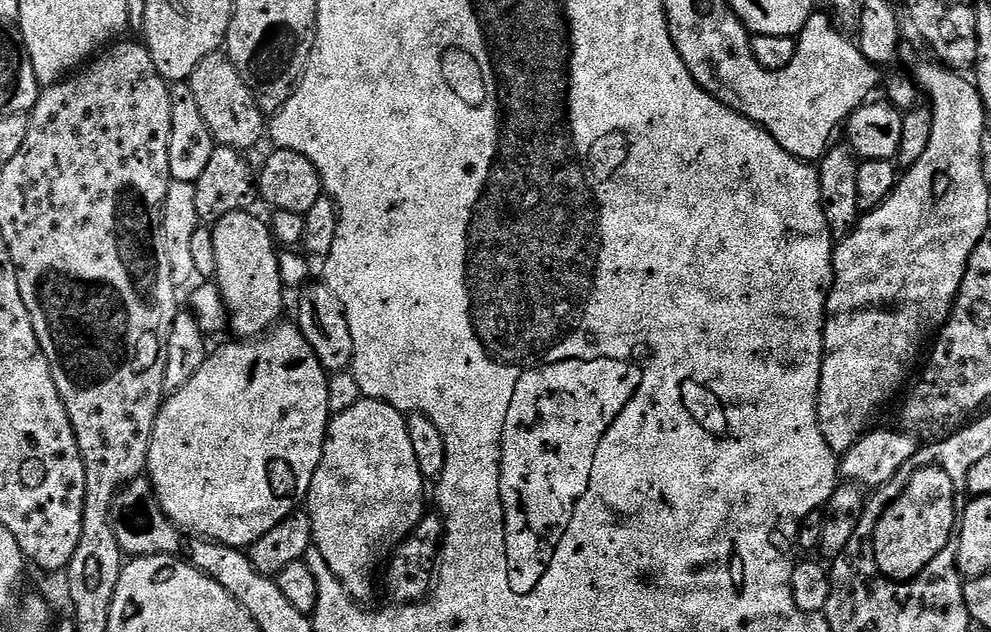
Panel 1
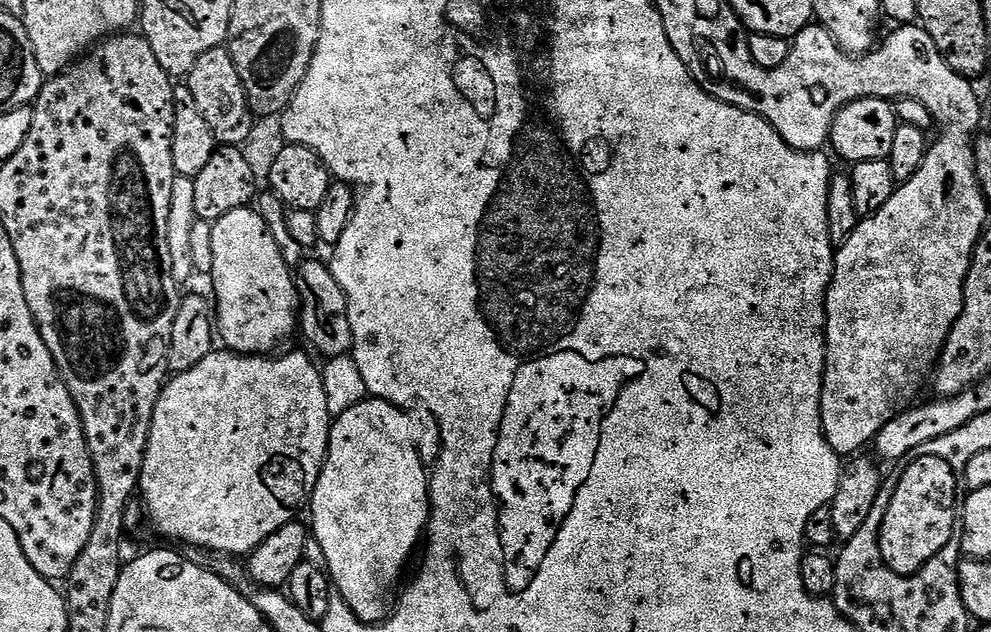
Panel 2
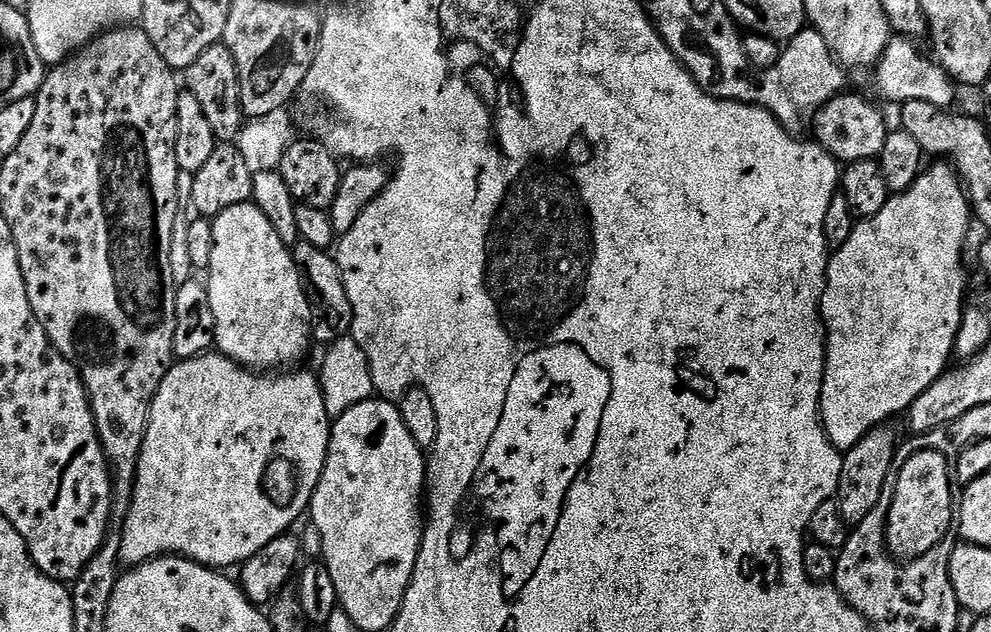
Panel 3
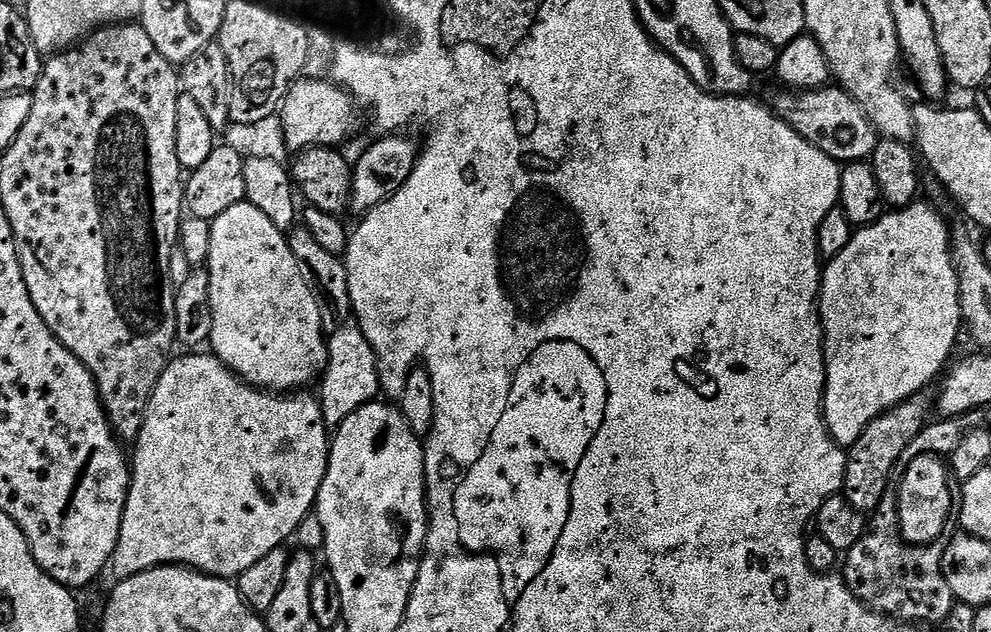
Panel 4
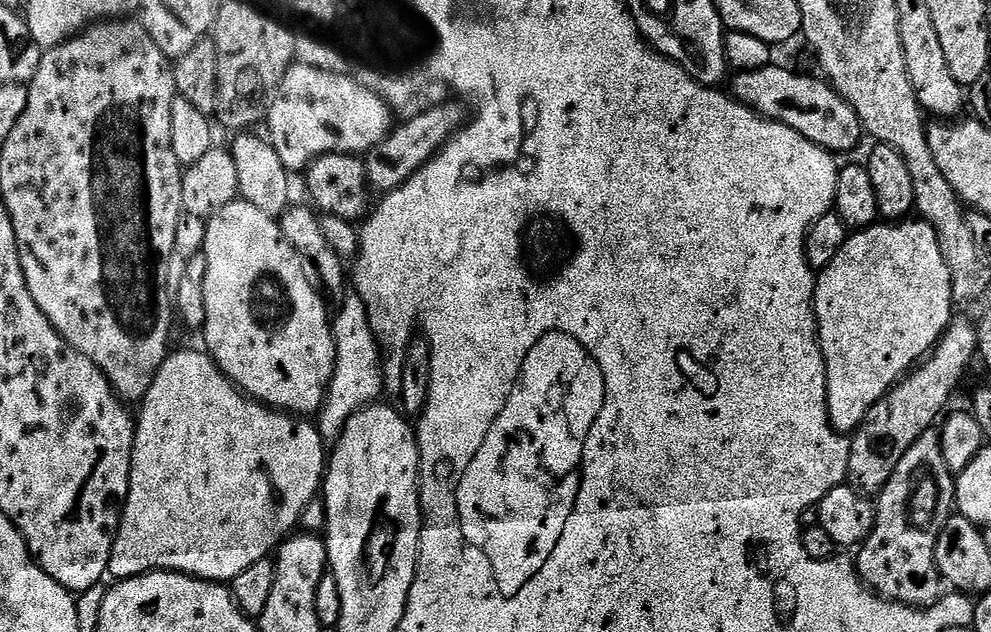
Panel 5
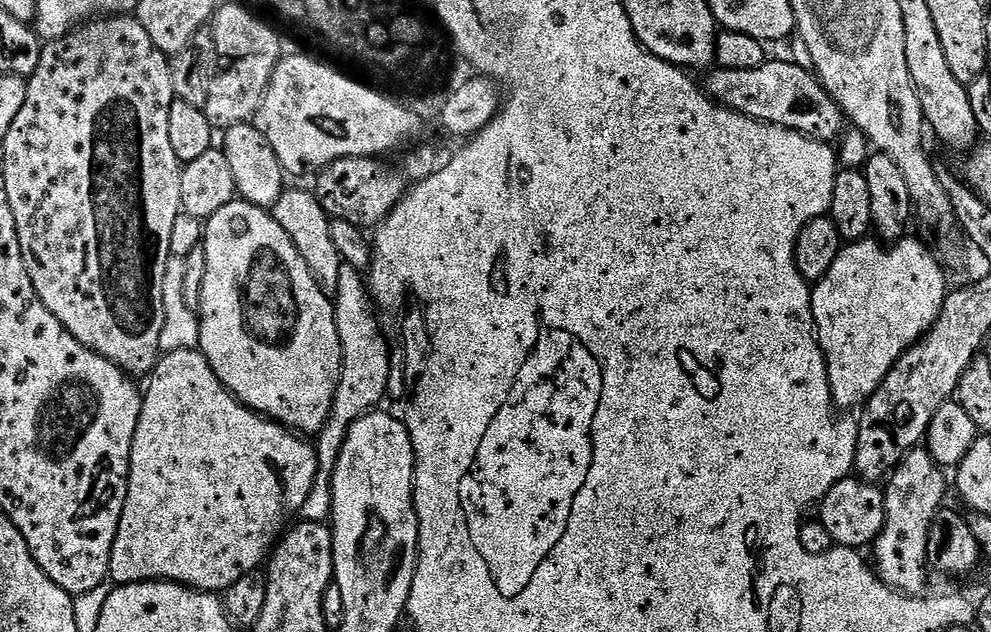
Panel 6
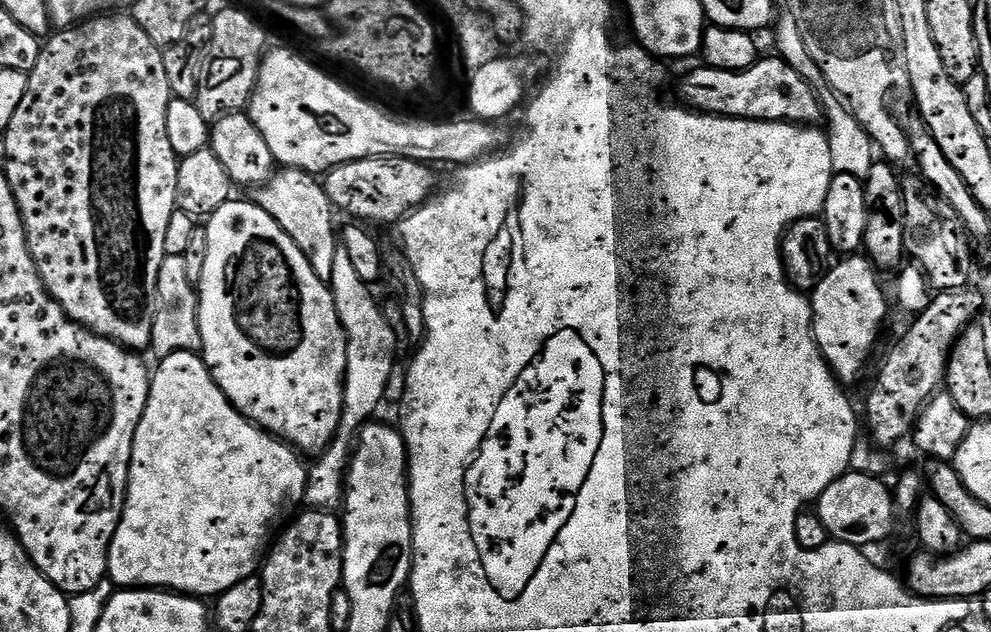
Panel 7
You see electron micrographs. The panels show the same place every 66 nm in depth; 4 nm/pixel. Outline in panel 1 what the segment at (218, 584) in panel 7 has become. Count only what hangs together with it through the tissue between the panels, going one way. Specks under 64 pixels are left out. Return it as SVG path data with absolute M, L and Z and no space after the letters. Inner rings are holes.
M277 323L263 336L232 342L236 344L224 344L213 356L212 353L205 355L204 364L198 370L198 374L194 374L194 378L190 378L190 382L186 382L186 386L177 388L175 392L171 393L160 407L160 413L154 422L146 476L151 480L152 488L156 491L156 501L160 504L160 509L168 515L168 519L177 528L193 537L215 540L217 544L247 550L252 547L254 542L258 542L258 538L262 538L262 534L270 534L270 530L274 530L274 526L278 526L278 522L282 522L289 514L297 511L310 490L312 479L324 453L324 439L328 433L330 376L322 366L322 362L318 362L318 354L314 354L310 342L306 342L299 327L295 323L284 323Z

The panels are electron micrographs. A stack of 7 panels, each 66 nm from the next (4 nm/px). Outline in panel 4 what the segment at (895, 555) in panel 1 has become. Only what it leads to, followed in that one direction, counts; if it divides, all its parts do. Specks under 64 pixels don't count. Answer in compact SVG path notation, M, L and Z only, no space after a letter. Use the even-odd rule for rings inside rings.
M919 455L910 462L910 466L900 477L898 484L899 490L896 490L897 497L897 515L896 525L900 530L901 539L905 543L913 546L928 546L936 542L940 537L948 520L950 508L954 506L954 492L950 490L950 474L945 461L935 455Z

